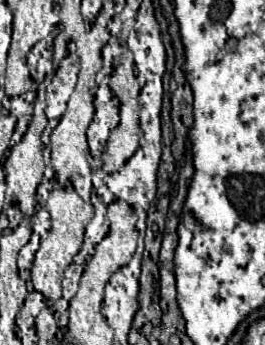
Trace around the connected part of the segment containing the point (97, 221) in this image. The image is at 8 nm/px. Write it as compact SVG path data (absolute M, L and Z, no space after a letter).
M90 199L90 202L95 207L95 215L86 226L84 236L94 236L94 241L102 241L109 231L107 206L101 199Z

